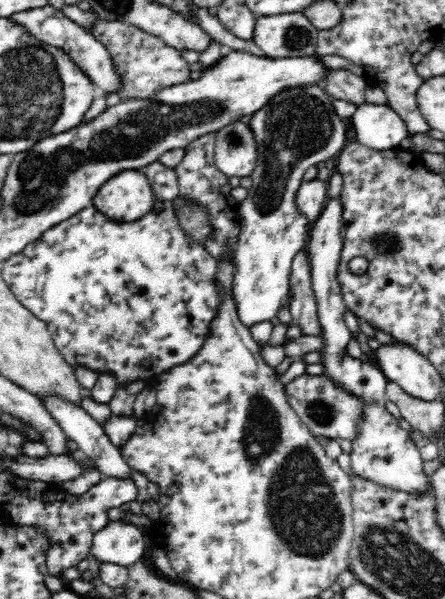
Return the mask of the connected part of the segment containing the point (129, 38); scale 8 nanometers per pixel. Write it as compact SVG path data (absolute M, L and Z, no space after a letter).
M98 17L89 27L88 34L102 43L110 53L113 71L118 75L119 87L115 92L120 102L146 100L170 86L188 82L190 64L182 57L181 50L165 44L160 38L124 21L111 21Z

